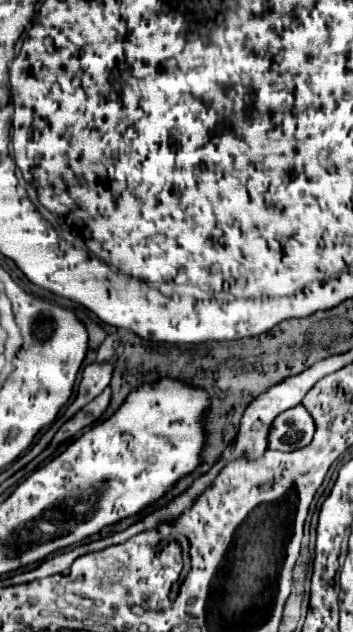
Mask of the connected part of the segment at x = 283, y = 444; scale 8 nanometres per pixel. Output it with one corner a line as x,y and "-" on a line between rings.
298,404
282,412
278,418
274,418
268,432
268,448
292,452
304,448
312,440
312,436
314,436
314,420
306,412
306,408

